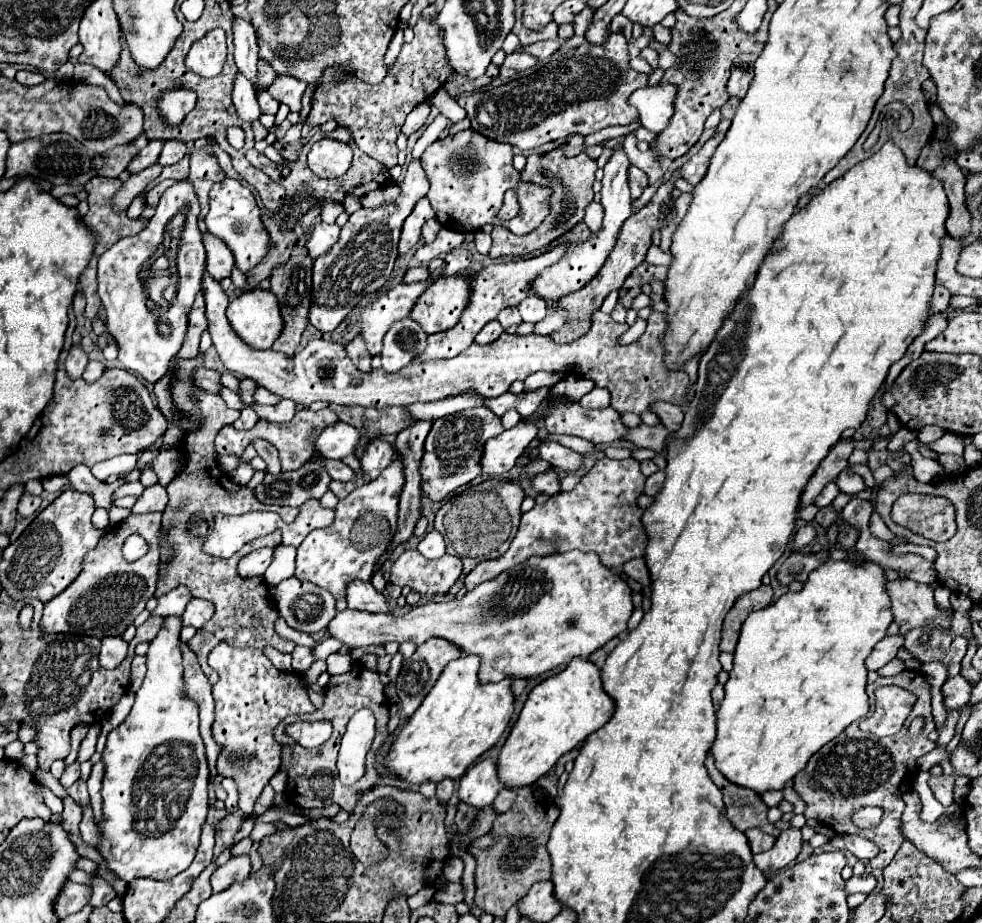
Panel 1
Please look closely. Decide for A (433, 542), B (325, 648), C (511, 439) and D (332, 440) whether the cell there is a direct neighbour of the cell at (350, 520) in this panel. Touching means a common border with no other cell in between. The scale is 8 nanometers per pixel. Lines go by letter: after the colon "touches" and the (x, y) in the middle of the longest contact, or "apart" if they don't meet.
A: apart
B: apart
C: apart
D: apart

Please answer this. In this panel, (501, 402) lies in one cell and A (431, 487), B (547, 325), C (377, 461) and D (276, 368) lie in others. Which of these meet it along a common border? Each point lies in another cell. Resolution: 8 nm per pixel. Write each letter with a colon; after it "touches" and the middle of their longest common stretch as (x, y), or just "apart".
A: touches (491, 410)
B: apart
C: apart
D: touches (496, 396)

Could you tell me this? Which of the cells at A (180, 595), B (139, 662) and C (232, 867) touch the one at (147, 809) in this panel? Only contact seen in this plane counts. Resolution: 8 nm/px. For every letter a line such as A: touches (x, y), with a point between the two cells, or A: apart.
A: touches (172, 614)
B: touches (145, 673)
C: apart

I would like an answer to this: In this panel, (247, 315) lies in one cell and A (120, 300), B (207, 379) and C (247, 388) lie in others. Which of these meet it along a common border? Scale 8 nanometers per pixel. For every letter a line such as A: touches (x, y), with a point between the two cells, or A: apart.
A: apart
B: apart
C: apart

